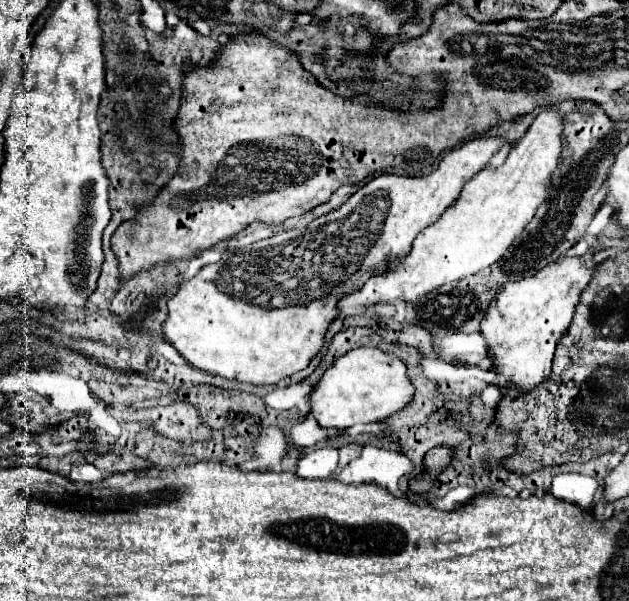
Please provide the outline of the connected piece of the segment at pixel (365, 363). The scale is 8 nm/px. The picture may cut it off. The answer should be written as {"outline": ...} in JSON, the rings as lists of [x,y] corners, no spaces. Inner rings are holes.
{"outline":[[[363,346],[337,358],[311,392],[311,414],[323,428],[345,430],[355,424],[383,422],[413,400],[415,388],[407,376],[407,366],[395,354]]]}

